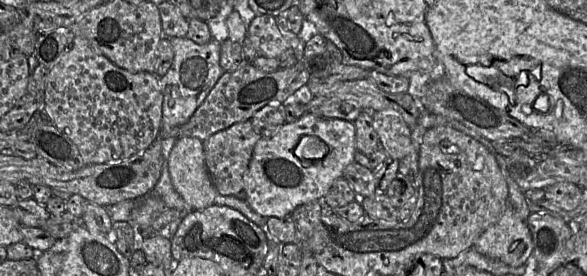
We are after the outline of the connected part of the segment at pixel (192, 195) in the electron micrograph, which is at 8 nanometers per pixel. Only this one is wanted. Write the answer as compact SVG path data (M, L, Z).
M177 139L169 153L168 169L174 189L191 209L201 210L214 204L218 192L208 173L200 139Z

